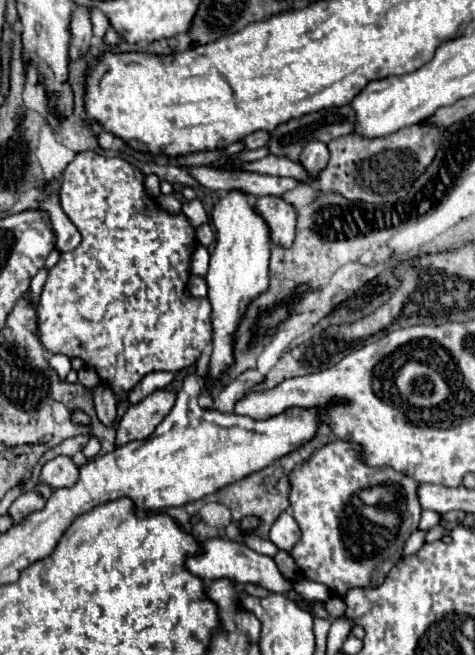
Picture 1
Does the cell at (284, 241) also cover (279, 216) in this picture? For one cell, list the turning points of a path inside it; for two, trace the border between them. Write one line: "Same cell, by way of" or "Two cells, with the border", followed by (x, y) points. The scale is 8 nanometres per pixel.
Same cell, by way of (287, 229)

